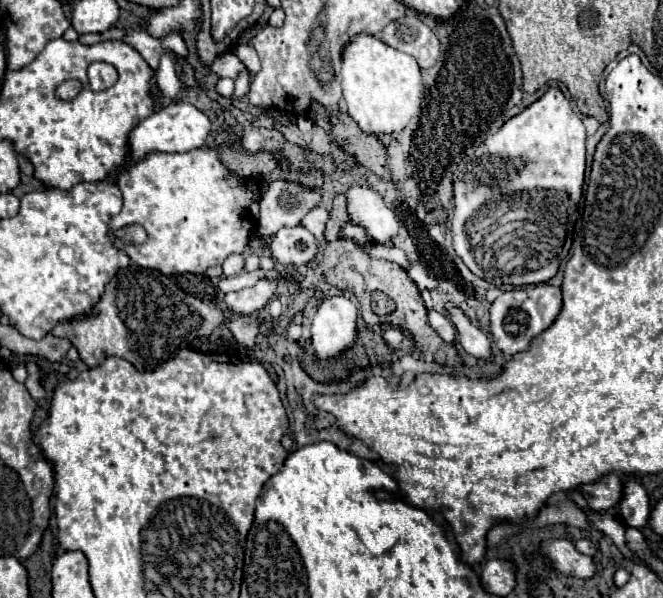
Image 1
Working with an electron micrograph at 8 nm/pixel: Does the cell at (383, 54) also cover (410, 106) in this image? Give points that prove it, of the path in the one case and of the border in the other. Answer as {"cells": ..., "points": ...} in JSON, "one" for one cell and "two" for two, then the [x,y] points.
{"cells":"one","points":[[397,79]]}

